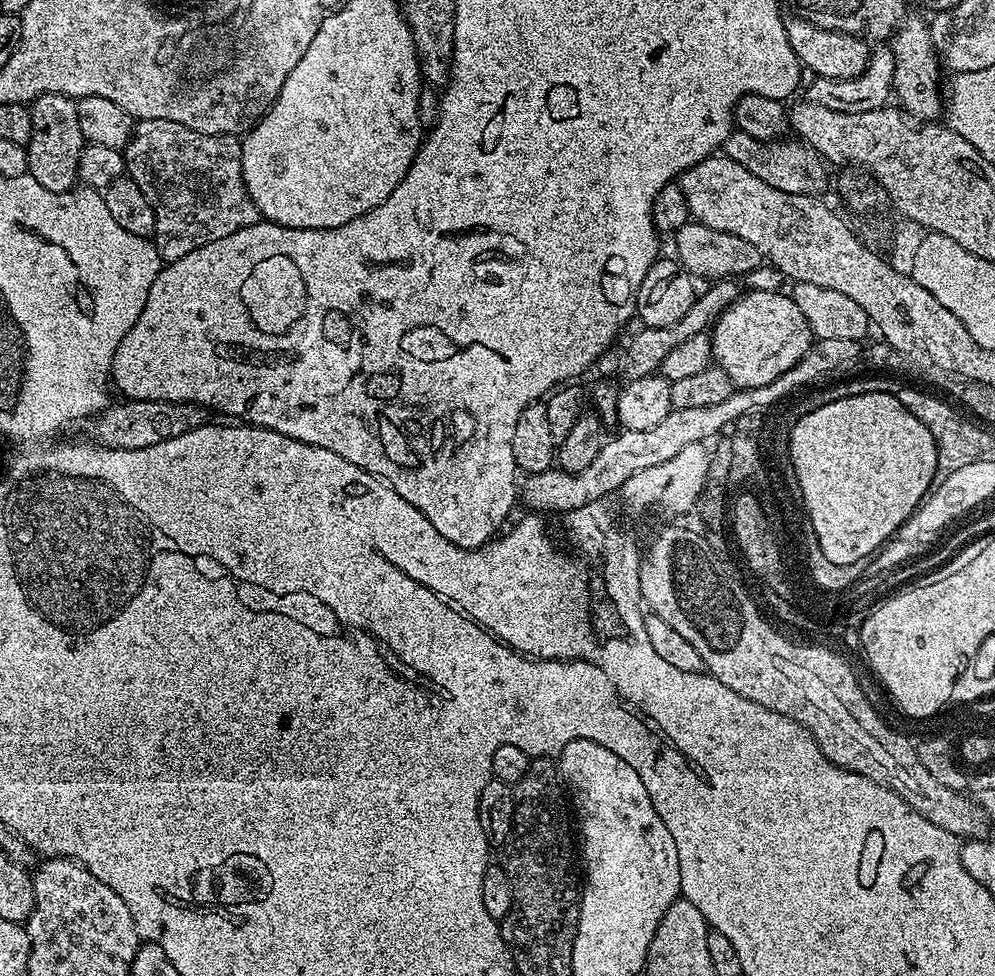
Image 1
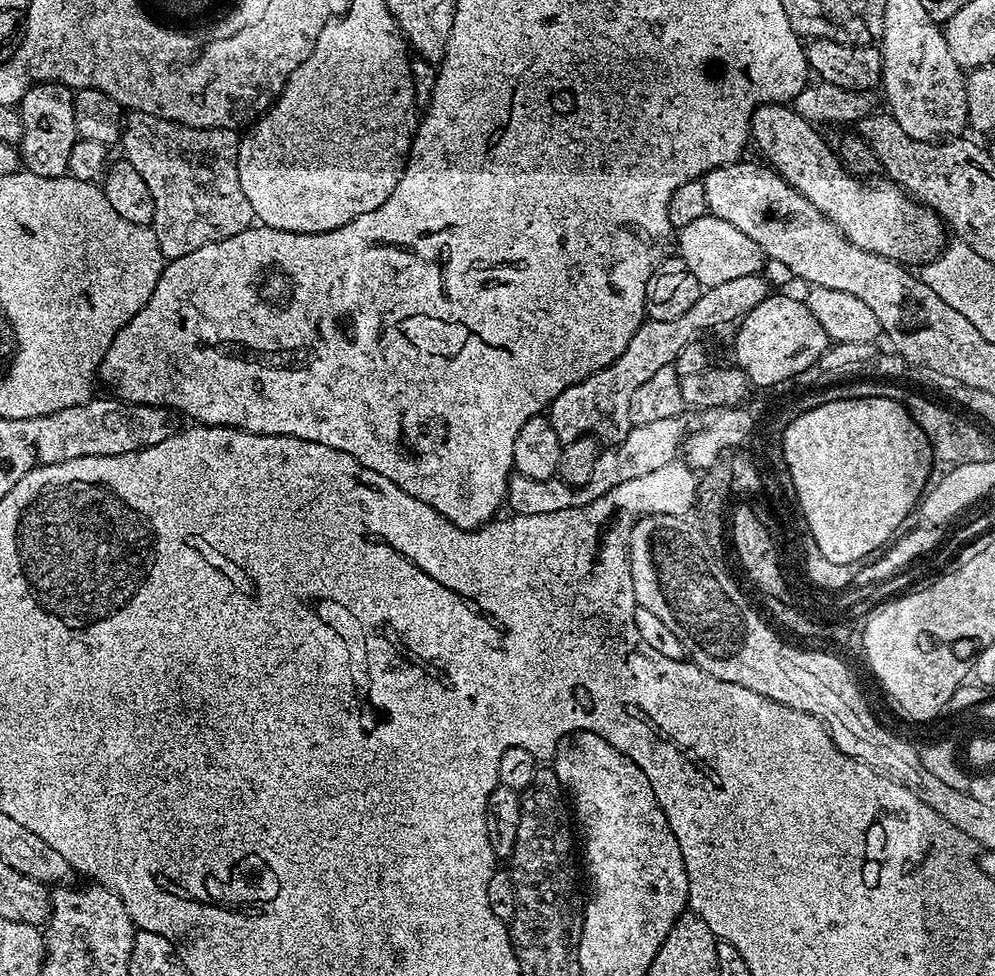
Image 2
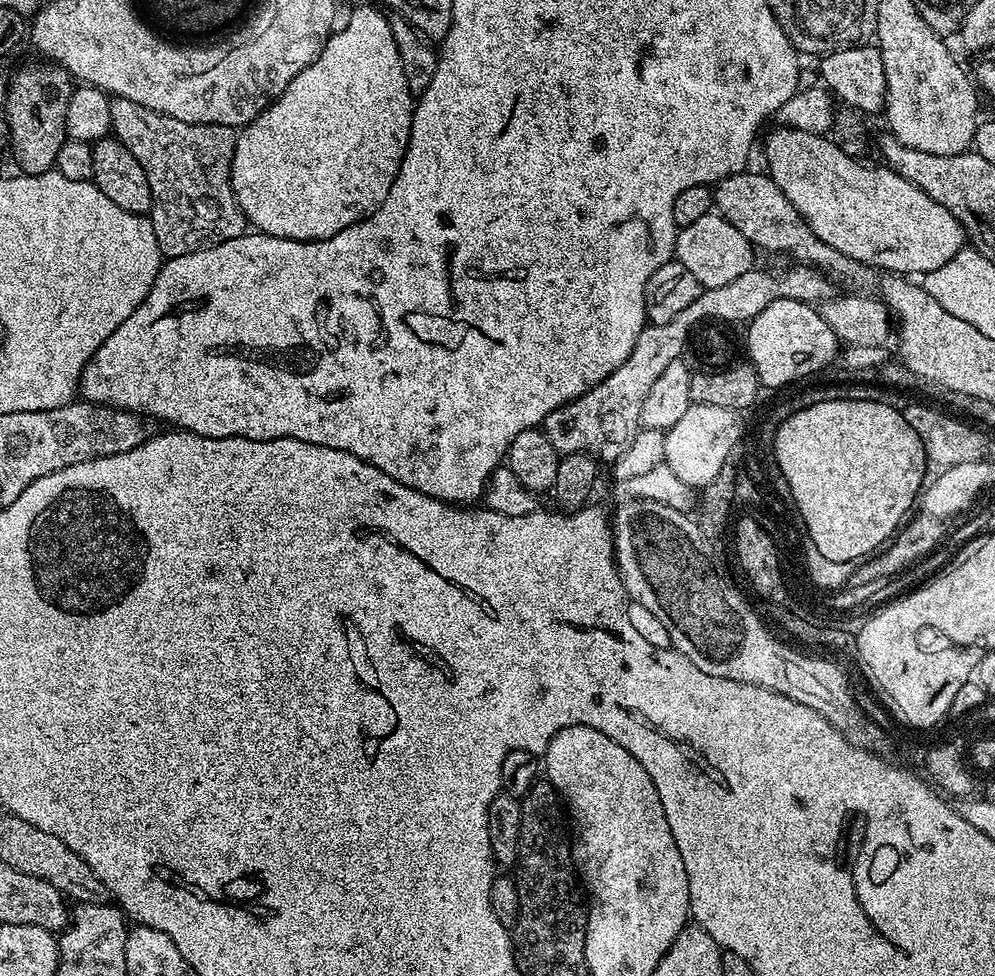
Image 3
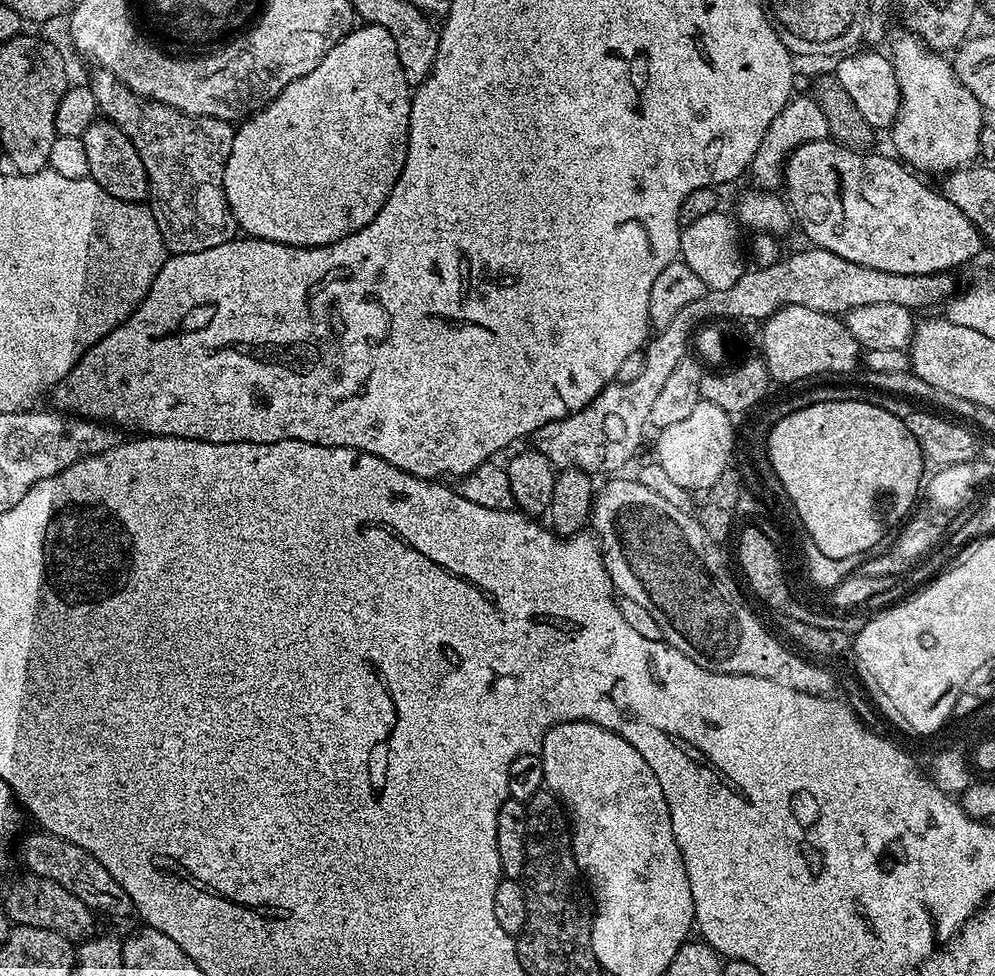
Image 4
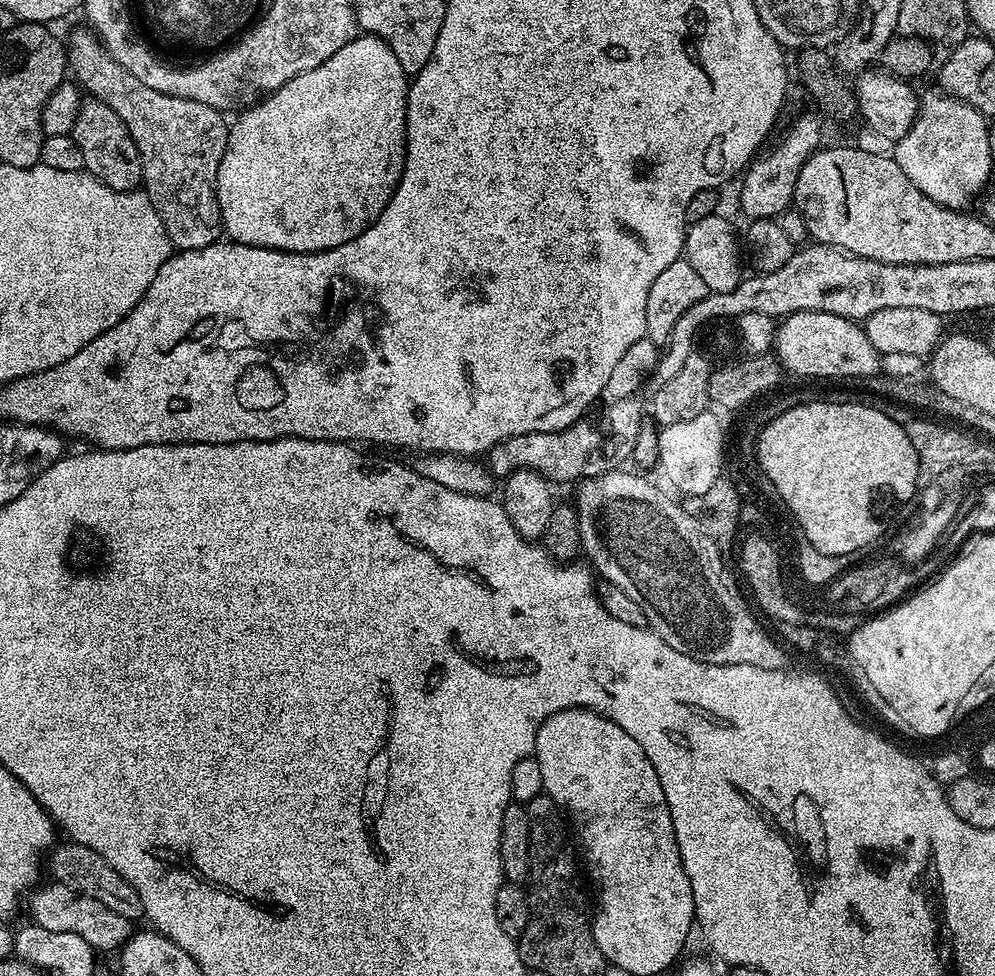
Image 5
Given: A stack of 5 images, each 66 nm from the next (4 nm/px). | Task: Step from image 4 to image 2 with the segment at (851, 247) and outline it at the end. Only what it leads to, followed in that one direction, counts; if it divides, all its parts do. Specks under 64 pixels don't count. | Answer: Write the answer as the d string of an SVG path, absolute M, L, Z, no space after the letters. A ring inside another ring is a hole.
M763 104L752 115L751 143L765 156L767 167L777 172L795 192L802 194L837 230L854 246L878 254L882 258L896 260L905 266L923 266L935 259L946 245L946 225L935 212L912 199L903 188L891 182L874 184L856 179L844 169L837 149L828 145L819 136L809 120L797 114L795 107L788 104Z

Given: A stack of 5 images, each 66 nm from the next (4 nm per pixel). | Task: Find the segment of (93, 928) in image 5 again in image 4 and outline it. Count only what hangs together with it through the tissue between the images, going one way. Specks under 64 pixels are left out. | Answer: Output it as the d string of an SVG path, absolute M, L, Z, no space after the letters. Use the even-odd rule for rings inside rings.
M23 874L8 884L4 892L3 915L16 926L34 926L38 930L54 930L68 937L73 942L83 941L93 935L97 917L93 909L82 902L66 886L58 886L58 882L50 882L50 878L42 878L31 874Z

